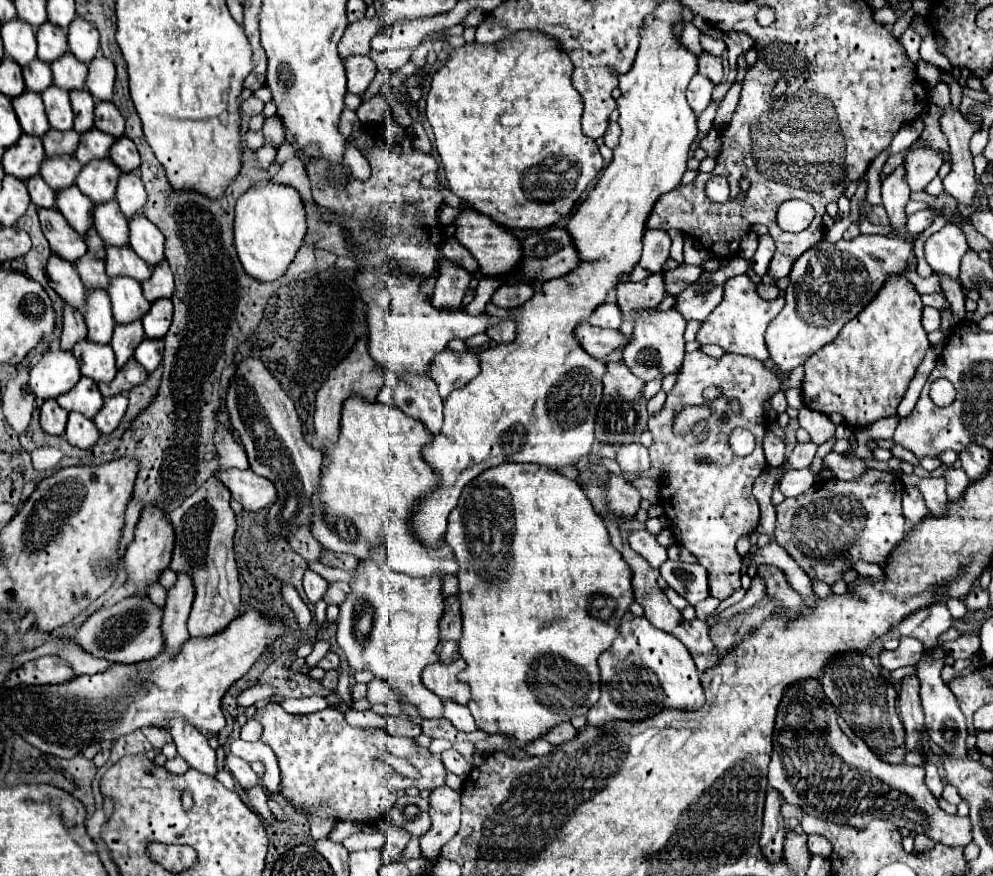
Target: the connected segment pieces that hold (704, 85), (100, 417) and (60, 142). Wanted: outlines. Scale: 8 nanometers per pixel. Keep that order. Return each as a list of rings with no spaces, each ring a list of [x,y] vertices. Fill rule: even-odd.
[[[695,74],[689,82],[689,88],[687,88],[687,102],[691,106],[691,110],[695,112],[695,116],[699,118],[703,114],[703,110],[709,106],[711,102],[711,92],[713,92],[713,84],[701,76],[701,74]]]
[[[119,394],[117,398],[105,400],[103,408],[99,410],[99,414],[95,418],[95,424],[97,424],[99,432],[101,434],[111,434],[119,426],[121,418],[125,416],[125,410],[127,410],[127,394]]]
[[[51,130],[43,138],[43,148],[45,148],[47,158],[63,156],[63,154],[73,156],[77,146],[79,146],[79,134],[75,130],[71,130],[69,134],[57,134],[57,130]]]

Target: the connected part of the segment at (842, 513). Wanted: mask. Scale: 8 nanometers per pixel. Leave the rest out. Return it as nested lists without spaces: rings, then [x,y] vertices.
[[[869,470],[865,478],[853,482],[825,480],[811,486],[805,494],[775,506],[775,542],[789,552],[811,580],[821,580],[829,586],[841,580],[849,562],[865,560],[885,566],[891,552],[905,538],[905,518],[901,514],[903,488],[899,476],[881,470]]]

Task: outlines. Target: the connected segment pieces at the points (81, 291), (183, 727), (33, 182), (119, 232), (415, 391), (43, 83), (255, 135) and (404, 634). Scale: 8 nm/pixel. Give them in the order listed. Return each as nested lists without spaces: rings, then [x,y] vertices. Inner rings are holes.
[[[51,254],[45,272],[51,288],[63,298],[63,302],[77,312],[85,312],[87,290],[77,274],[77,268],[71,262],[61,262],[61,258]]]
[[[173,718],[173,726],[169,726],[169,732],[173,736],[179,756],[191,768],[195,768],[207,776],[217,774],[215,750],[209,746],[205,734],[193,730],[193,726],[189,726],[187,722],[181,722],[181,718]]]
[[[41,176],[29,178],[27,188],[31,194],[31,202],[37,208],[55,208],[55,194],[53,194],[53,190],[49,190],[49,186],[45,186],[45,180]]]
[[[107,202],[105,206],[95,206],[95,230],[109,246],[129,246],[129,224],[121,214],[117,202]]]
[[[429,376],[425,378],[399,378],[395,388],[395,406],[407,416],[419,420],[433,436],[443,426],[443,400],[437,386]]]
[[[33,60],[29,66],[25,66],[25,70],[23,70],[23,80],[25,80],[25,88],[27,88],[29,92],[41,94],[43,90],[47,90],[47,88],[53,84],[51,66],[45,66],[45,62]]]
[[[247,132],[245,136],[243,136],[243,146],[247,148],[247,150],[259,150],[259,146],[263,146],[263,134],[261,132]]]
[[[381,546],[371,550],[369,562],[359,562],[357,566],[357,576],[351,584],[351,594],[347,602],[341,604],[341,614],[337,622],[337,644],[347,656],[349,666],[355,672],[369,670],[373,672],[375,678],[387,682],[395,694],[399,696],[401,706],[415,706],[419,710],[421,720],[441,720],[443,716],[443,702],[437,698],[433,692],[425,690],[421,682],[421,672],[425,666],[437,662],[435,646],[439,644],[439,618],[443,612],[443,596],[441,596],[441,578],[413,578],[407,574],[399,574],[389,568],[387,564],[387,554],[381,550]],[[361,620],[371,622],[371,630],[363,632],[361,630]]]

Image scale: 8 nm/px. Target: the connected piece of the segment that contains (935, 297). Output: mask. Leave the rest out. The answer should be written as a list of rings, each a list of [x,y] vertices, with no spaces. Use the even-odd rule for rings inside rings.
[[[923,294],[921,300],[923,300],[923,306],[933,306],[933,308],[937,308],[937,310],[949,306],[949,302],[947,302],[941,294]]]

